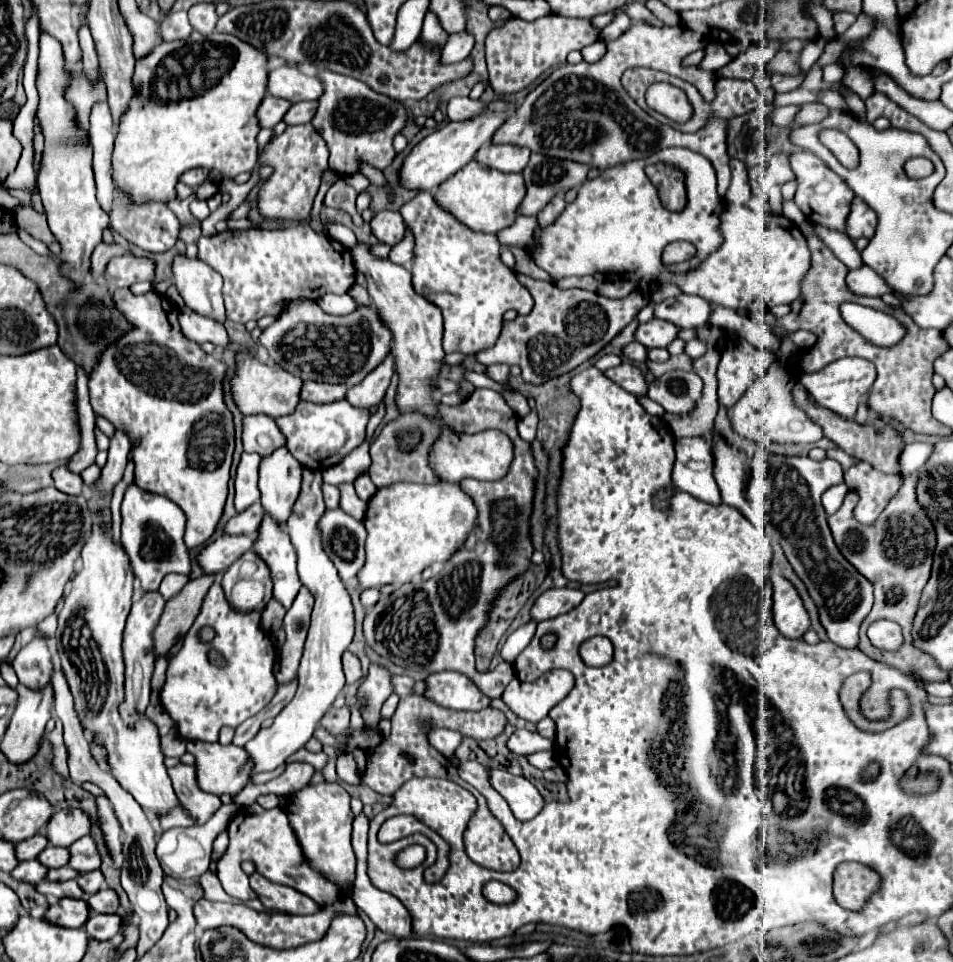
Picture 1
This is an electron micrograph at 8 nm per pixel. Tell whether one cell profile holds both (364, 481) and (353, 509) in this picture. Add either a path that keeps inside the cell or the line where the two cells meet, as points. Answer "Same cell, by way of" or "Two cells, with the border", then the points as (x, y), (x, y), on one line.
Two cells, with the border (354, 484), (357, 496), (361, 500), (364, 500), (368, 503)

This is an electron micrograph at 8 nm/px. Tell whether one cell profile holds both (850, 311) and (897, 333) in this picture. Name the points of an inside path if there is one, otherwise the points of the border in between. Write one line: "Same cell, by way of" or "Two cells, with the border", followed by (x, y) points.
Same cell, by way of (874, 325)

